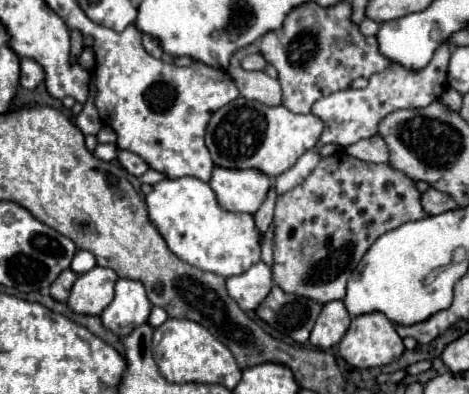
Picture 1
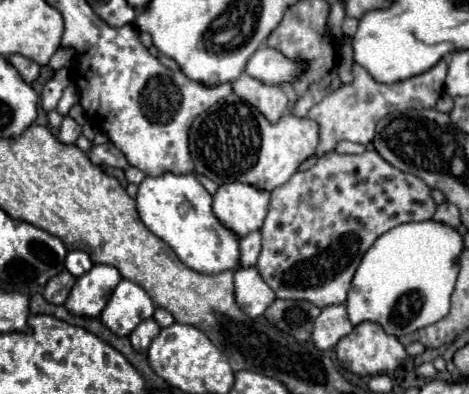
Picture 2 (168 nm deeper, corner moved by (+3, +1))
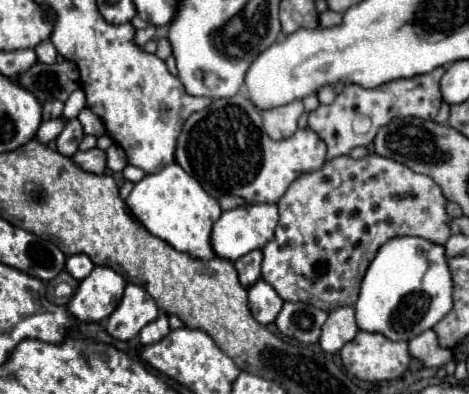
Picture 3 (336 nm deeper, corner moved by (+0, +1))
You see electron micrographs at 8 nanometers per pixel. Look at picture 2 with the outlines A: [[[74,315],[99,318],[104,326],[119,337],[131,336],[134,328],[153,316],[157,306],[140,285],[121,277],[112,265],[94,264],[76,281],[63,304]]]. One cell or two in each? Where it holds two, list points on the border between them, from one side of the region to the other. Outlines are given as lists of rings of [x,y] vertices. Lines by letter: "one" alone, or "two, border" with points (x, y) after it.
A: two, border (123, 278), (111, 291), (99, 317)

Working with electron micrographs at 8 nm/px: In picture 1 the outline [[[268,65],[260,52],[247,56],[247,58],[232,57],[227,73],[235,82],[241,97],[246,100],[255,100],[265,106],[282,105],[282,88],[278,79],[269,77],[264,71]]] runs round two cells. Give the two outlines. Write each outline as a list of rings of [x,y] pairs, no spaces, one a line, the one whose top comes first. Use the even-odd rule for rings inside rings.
[[[255,51],[255,54],[251,54],[251,56],[247,56],[245,60],[244,57],[241,58],[240,63],[243,69],[248,71],[264,71],[268,65],[265,57],[258,51]]]
[[[239,56],[232,57],[226,72],[231,75],[241,97],[270,107],[282,105],[282,88],[278,79],[269,77],[265,71],[244,70],[240,61]]]

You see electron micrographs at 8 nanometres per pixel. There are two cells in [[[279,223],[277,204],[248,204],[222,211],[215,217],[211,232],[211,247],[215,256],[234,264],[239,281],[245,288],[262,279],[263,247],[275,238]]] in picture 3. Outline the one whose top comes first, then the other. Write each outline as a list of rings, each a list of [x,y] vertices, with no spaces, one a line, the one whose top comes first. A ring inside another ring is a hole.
[[[248,204],[222,211],[215,217],[211,232],[211,247],[215,256],[234,264],[249,252],[263,250],[269,241],[275,238],[275,229],[279,223],[277,204]]]
[[[255,250],[247,253],[246,256],[240,257],[234,262],[239,281],[245,288],[250,288],[253,284],[262,279],[262,250]]]

